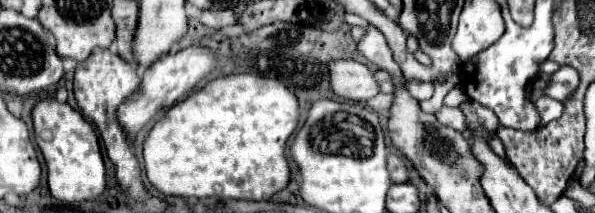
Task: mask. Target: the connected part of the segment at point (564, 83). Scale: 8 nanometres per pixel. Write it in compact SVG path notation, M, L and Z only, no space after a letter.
M560 67L556 73L550 75L550 85L546 87L544 95L552 97L556 101L564 101L570 97L570 93L576 89L578 77L572 67Z

